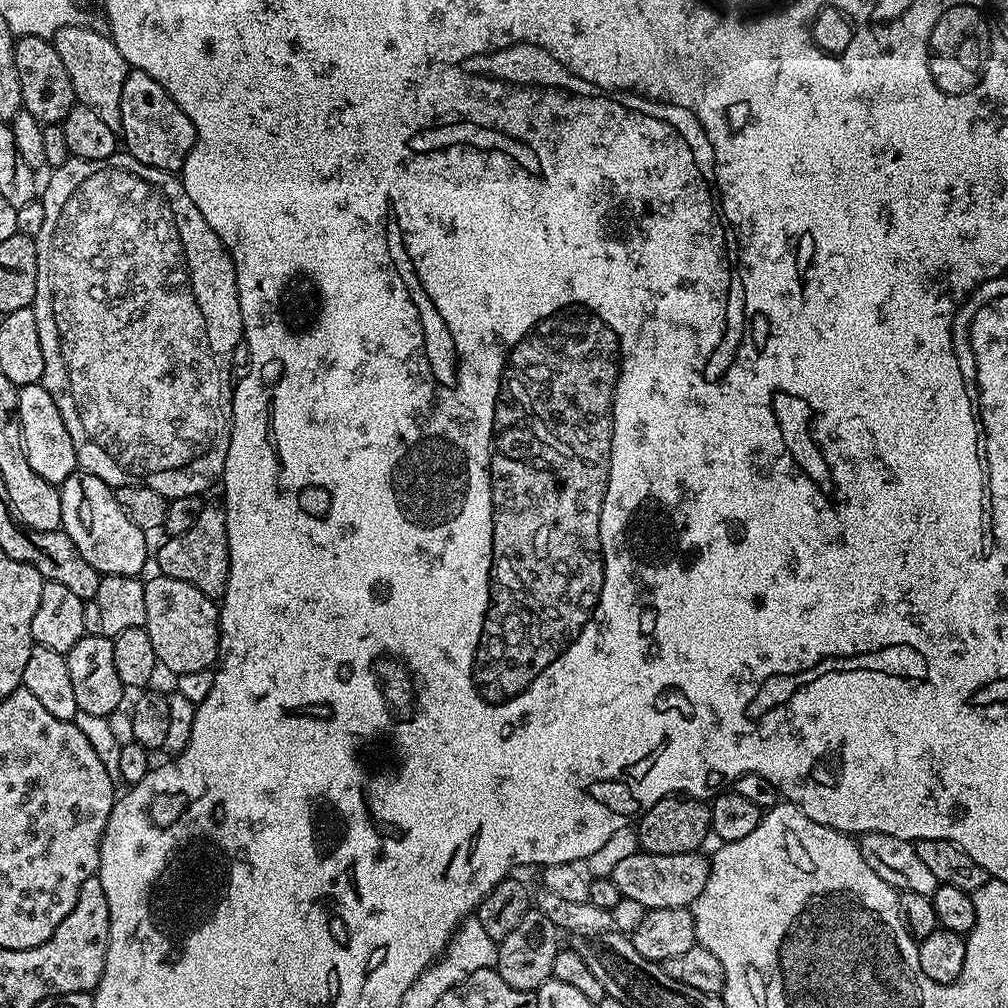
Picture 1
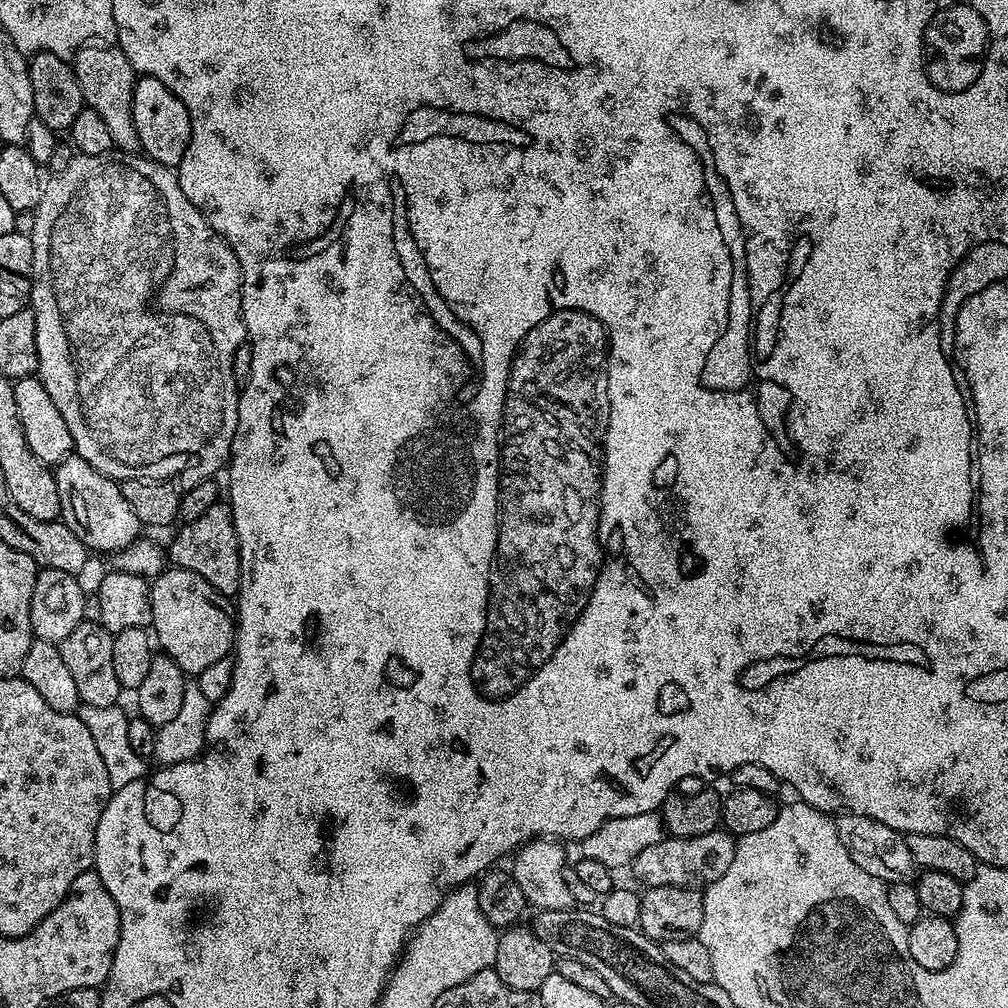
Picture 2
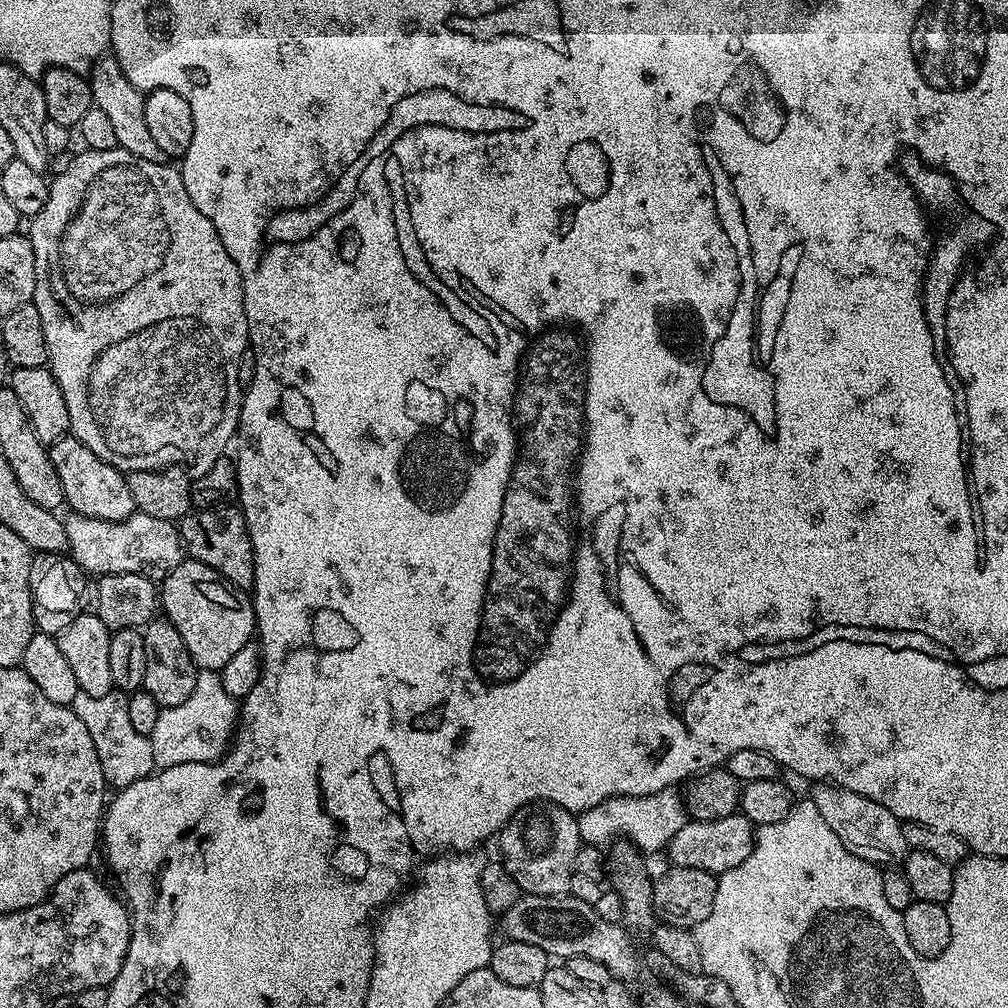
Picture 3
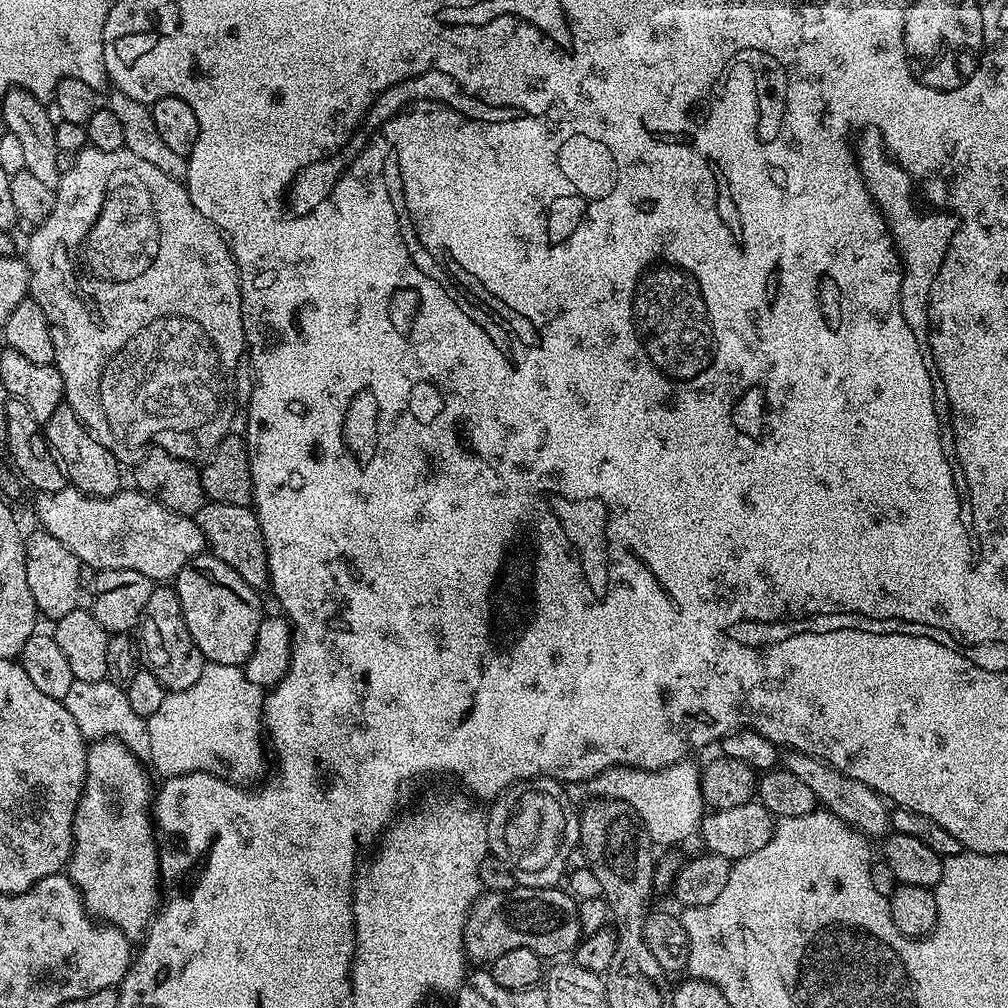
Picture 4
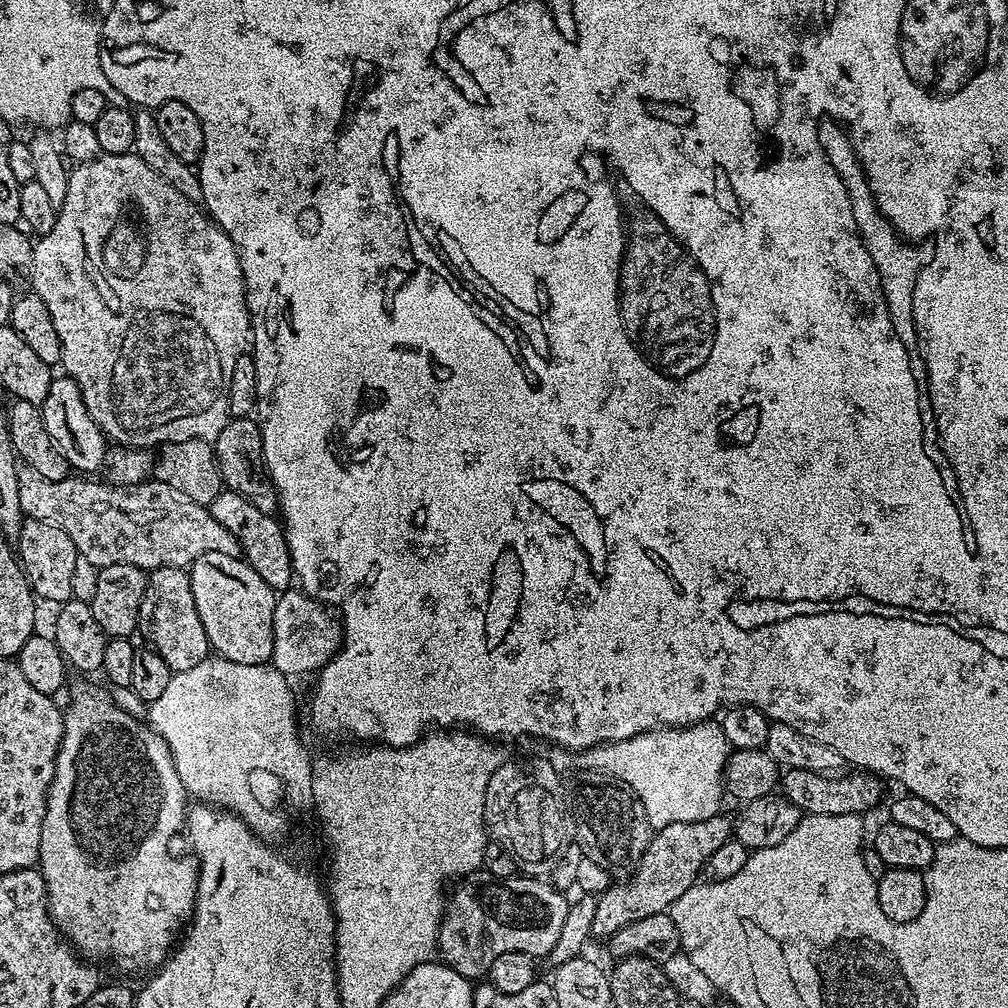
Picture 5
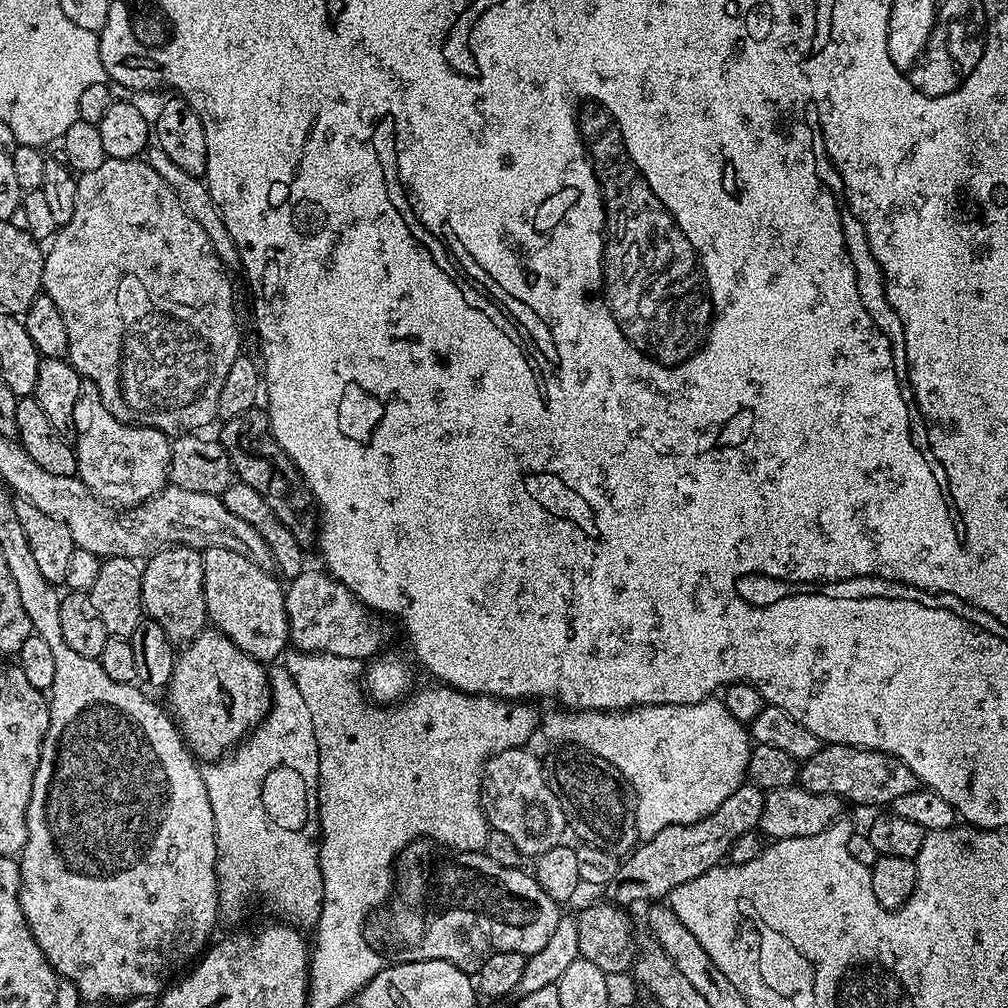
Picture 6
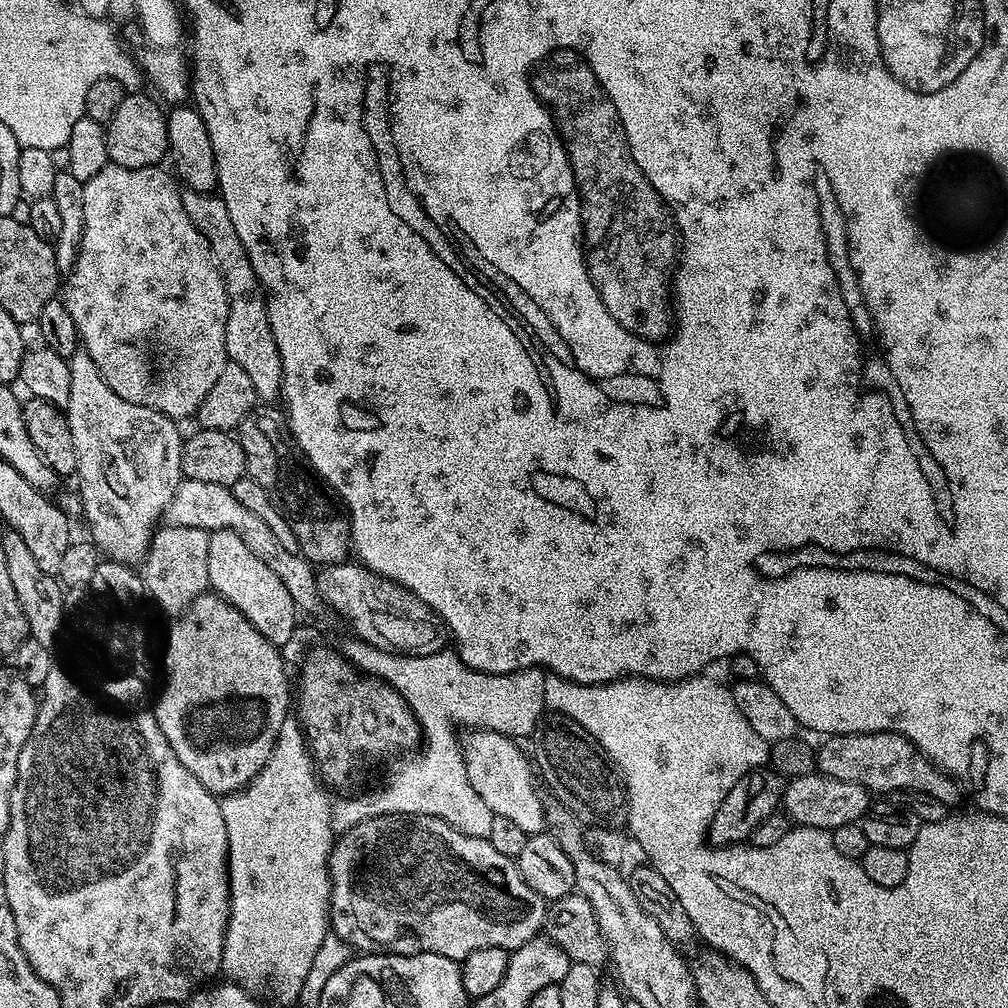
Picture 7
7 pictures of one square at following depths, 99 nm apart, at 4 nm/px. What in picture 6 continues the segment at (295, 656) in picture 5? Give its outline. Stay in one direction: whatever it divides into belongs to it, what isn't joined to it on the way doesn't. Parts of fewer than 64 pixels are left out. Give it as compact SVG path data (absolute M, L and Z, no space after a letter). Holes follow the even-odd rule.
M305 567L287 585L284 601L288 615L288 638L293 649L329 652L361 662L381 651L379 648L384 644L381 617L373 614L345 584L339 584L323 567Z

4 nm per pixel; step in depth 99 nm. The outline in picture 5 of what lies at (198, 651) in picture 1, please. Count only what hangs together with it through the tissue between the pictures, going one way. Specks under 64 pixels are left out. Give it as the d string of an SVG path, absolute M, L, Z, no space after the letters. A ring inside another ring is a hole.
M217 552L198 554L187 574L209 649L215 655L242 666L269 663L274 644L274 606L278 593L266 586L262 577L240 556Z

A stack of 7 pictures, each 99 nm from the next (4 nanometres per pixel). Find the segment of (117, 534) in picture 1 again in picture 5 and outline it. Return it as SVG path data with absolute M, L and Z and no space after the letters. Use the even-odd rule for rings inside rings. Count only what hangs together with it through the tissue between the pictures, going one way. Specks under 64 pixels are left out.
M60 374L53 378L50 390L39 406L42 422L46 422L46 431L50 433L54 446L58 446L58 450L66 458L69 469L80 474L96 474L99 468L101 471L105 467L104 431L90 418L86 402L82 402L82 390L78 390L78 382L74 382L72 376Z

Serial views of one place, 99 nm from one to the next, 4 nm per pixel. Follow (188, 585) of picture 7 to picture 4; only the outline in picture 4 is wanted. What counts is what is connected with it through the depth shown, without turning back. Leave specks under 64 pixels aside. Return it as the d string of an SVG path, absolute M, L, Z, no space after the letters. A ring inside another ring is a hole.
M153 587L150 599L146 602L146 610L142 610L142 618L138 625L139 632L138 644L142 649L143 659L165 690L168 692L190 690L190 686L194 686L194 682L202 678L206 661L202 650L194 646L194 638L190 638L190 630L186 630L186 618L182 618L182 606L178 602L175 587Z

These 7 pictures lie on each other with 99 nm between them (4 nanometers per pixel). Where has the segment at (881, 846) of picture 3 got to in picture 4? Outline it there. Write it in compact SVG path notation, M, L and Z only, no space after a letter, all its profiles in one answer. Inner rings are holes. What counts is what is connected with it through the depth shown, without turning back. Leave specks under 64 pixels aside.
M785 751L782 756L782 764L790 774L798 774L798 778L802 778L802 782L806 782L806 786L810 786L810 790L814 790L817 801L827 811L832 812L856 831L864 833L869 838L880 835L883 837L889 831L889 805L884 797L877 794L870 786L842 774L836 768L831 768L826 761L818 759L817 756L807 756L805 752Z

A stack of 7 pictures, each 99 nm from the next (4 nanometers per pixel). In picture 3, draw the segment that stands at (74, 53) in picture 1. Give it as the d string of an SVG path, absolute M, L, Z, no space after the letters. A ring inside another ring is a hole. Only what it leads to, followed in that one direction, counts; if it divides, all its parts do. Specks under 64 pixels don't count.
M111 54L101 56L92 65L92 71L87 77L87 82L92 87L94 107L103 110L113 126L117 145L139 160L154 162L155 164L165 163L164 151L154 143L150 129L146 126L145 93L137 90L130 82L130 78L126 78L126 74L122 74L122 66L118 66L116 57Z

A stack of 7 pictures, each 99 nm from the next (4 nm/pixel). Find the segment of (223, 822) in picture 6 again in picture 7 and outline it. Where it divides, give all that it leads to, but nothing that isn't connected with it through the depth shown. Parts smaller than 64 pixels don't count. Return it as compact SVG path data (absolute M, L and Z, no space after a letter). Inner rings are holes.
M289 718L285 720L278 738L274 742L274 750L270 754L270 758L266 758L266 766L262 766L262 770L258 770L258 774L245 788L241 788L238 792L231 792L229 796L220 800L222 822L226 822L226 838L228 839L228 889L230 890L228 929L224 935L220 967L223 975L228 975L225 977L231 983L239 984L241 988L247 988L253 994L269 992L280 1004L295 1005L299 1001L302 982L306 982L306 974L310 974L314 954L318 954L322 942L330 935L332 883L328 877L328 855L332 852L334 833L332 830L332 800L327 794L329 795L322 787L316 765L312 762L312 754L308 750L308 741L304 738L304 729L295 719Z

